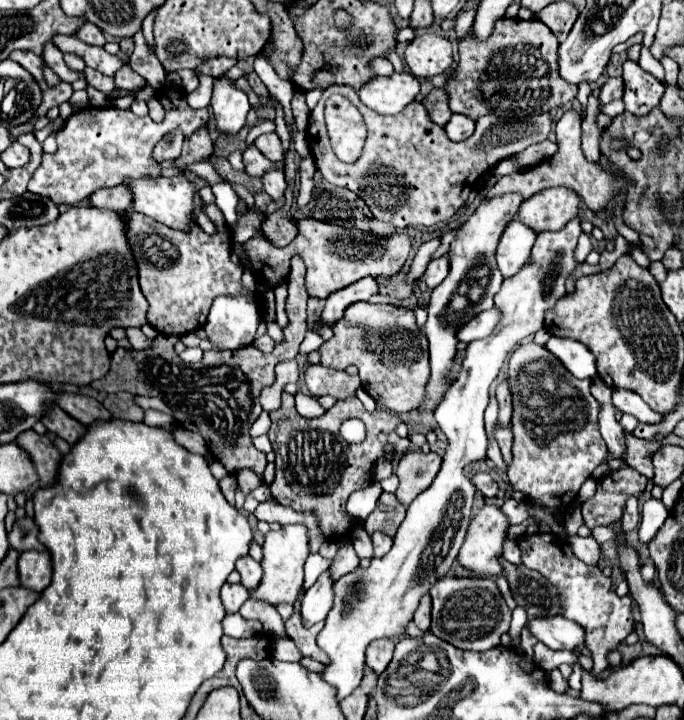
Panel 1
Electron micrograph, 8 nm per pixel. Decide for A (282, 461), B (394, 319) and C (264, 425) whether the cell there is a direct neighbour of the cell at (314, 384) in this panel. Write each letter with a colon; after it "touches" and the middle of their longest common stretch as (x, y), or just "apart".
A: touches (346, 397)
B: touches (331, 367)
C: apart

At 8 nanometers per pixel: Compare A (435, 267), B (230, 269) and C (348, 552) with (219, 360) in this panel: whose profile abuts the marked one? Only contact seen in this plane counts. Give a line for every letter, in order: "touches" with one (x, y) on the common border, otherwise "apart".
A: apart
B: touches (169, 334)
C: apart

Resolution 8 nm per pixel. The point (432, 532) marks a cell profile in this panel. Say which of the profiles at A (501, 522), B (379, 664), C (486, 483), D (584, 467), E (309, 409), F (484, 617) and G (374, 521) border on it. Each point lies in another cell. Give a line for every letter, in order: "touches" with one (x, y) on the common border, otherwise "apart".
A: touches (464, 538)
B: touches (371, 642)
C: touches (471, 483)
D: touches (515, 348)
E: apart
F: touches (435, 582)
G: touches (401, 522)

